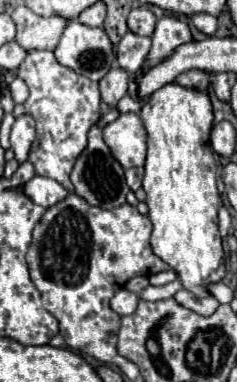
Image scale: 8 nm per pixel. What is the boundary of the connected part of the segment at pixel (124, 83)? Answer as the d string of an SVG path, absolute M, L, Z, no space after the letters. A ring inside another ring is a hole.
M113 68L107 72L107 76L99 82L101 86L101 100L109 106L115 106L129 88L129 74L121 68Z

